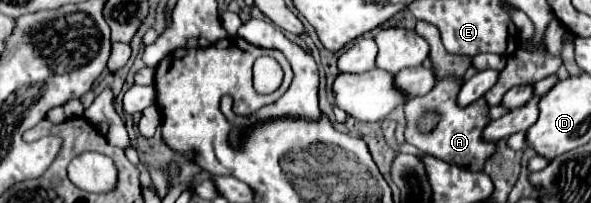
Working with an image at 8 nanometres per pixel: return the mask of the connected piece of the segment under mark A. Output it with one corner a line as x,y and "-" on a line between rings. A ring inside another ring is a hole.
442,79
428,94
410,99
404,107
406,139
414,147
422,149
424,153
428,153
436,159
442,159
446,163
452,163
452,165
458,165
458,167
464,167
470,171
480,171
484,167
484,161
494,153
494,143
482,143
482,127
484,127
484,123
488,123
488,115
486,115
488,105
478,99
478,103
470,103
470,107
460,109
456,105
456,93
460,91
460,85
462,85
462,81
454,83
454,79
-
436,109
442,115
440,125
432,133
426,133
426,135
418,133
416,128
422,115
428,110
436,111

